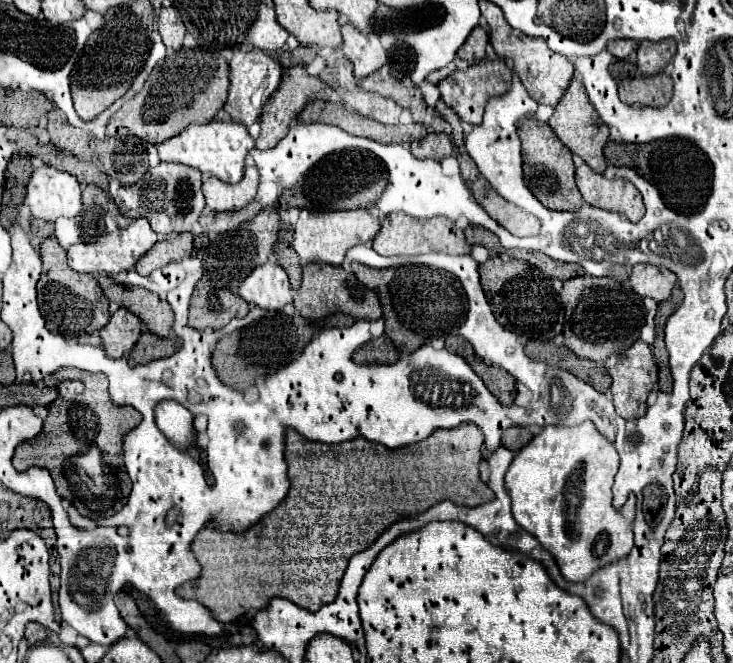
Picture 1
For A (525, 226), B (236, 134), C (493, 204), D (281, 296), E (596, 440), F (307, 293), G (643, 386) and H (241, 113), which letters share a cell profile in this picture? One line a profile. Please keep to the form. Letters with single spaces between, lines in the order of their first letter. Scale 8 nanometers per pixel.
A C
B
D
E
F
G
H

